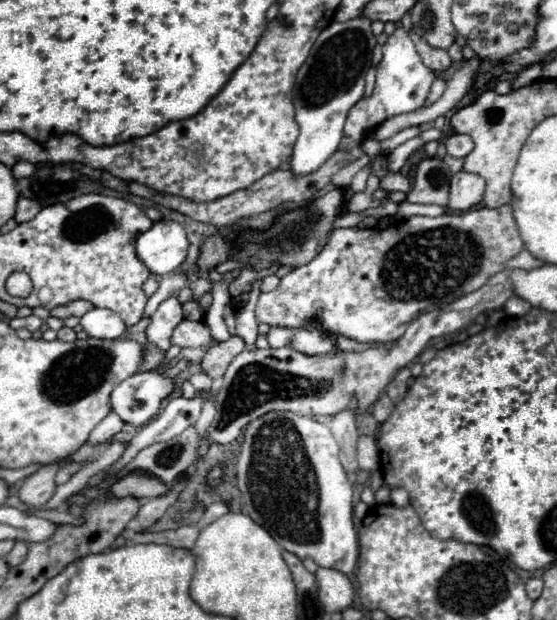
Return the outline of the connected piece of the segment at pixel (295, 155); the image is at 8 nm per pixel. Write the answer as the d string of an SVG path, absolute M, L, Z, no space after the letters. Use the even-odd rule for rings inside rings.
M366 16L348 20L348 22L332 22L326 26L326 30L320 32L318 40L314 42L308 60L302 64L296 86L294 86L294 108L296 108L296 122L300 126L300 136L294 144L290 168L296 174L310 174L318 170L340 146L344 136L344 124L348 118L348 112L354 104L358 104L364 98L364 84L366 84L366 72L372 66L372 50L376 46L376 36L372 34L372 20Z

